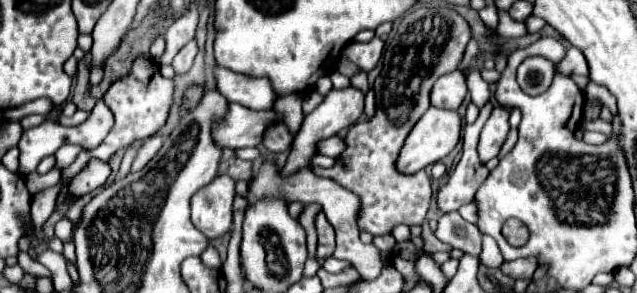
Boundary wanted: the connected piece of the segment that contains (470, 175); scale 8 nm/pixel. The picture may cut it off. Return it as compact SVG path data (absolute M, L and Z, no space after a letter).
M487 102L481 108L475 124L465 126L463 130L463 156L455 166L455 172L449 176L447 184L437 192L437 206L441 212L453 212L459 210L463 204L471 202L475 198L477 188L483 184L483 180L489 174L489 170L483 166L483 162L477 156L477 140L491 110L493 104Z

